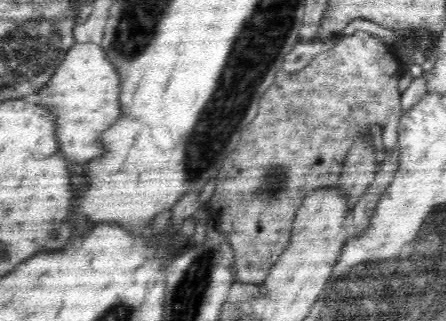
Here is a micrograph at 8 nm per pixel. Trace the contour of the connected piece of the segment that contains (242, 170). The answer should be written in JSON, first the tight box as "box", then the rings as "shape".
{"box":[206,31,404,285],"shape":[[[357,31],[352,35],[342,35],[337,43],[334,44],[334,47],[316,55],[304,69],[292,73],[282,69],[276,73],[274,83],[271,83],[266,93],[260,98],[259,110],[256,117],[252,120],[252,123],[243,130],[243,135],[240,138],[238,147],[228,155],[222,167],[219,169],[215,177],[214,192],[206,203],[206,207],[209,209],[208,217],[219,227],[226,241],[234,250],[234,282],[252,285],[262,283],[266,279],[270,268],[275,264],[275,261],[280,255],[283,254],[283,251],[290,241],[293,221],[302,201],[304,201],[312,191],[316,191],[316,189],[320,189],[320,187],[333,187],[337,185],[348,150],[352,147],[352,143],[354,143],[356,139],[364,135],[369,135],[368,127],[370,127],[370,125],[380,125],[380,127],[382,127],[386,152],[396,148],[398,123],[404,113],[404,109],[401,107],[401,93],[398,90],[398,80],[403,75],[404,69],[402,68],[399,56],[394,50],[395,47],[393,45],[384,43],[382,39],[378,39],[376,36],[370,35],[365,31]]]}

